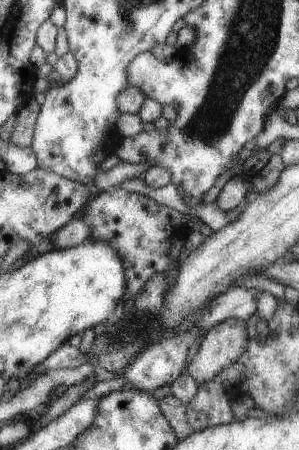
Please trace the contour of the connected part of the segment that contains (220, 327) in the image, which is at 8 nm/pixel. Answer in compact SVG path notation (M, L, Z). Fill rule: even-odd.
M227 318L204 333L196 354L186 364L188 376L196 383L211 381L219 370L238 361L246 350L247 332L243 319Z

